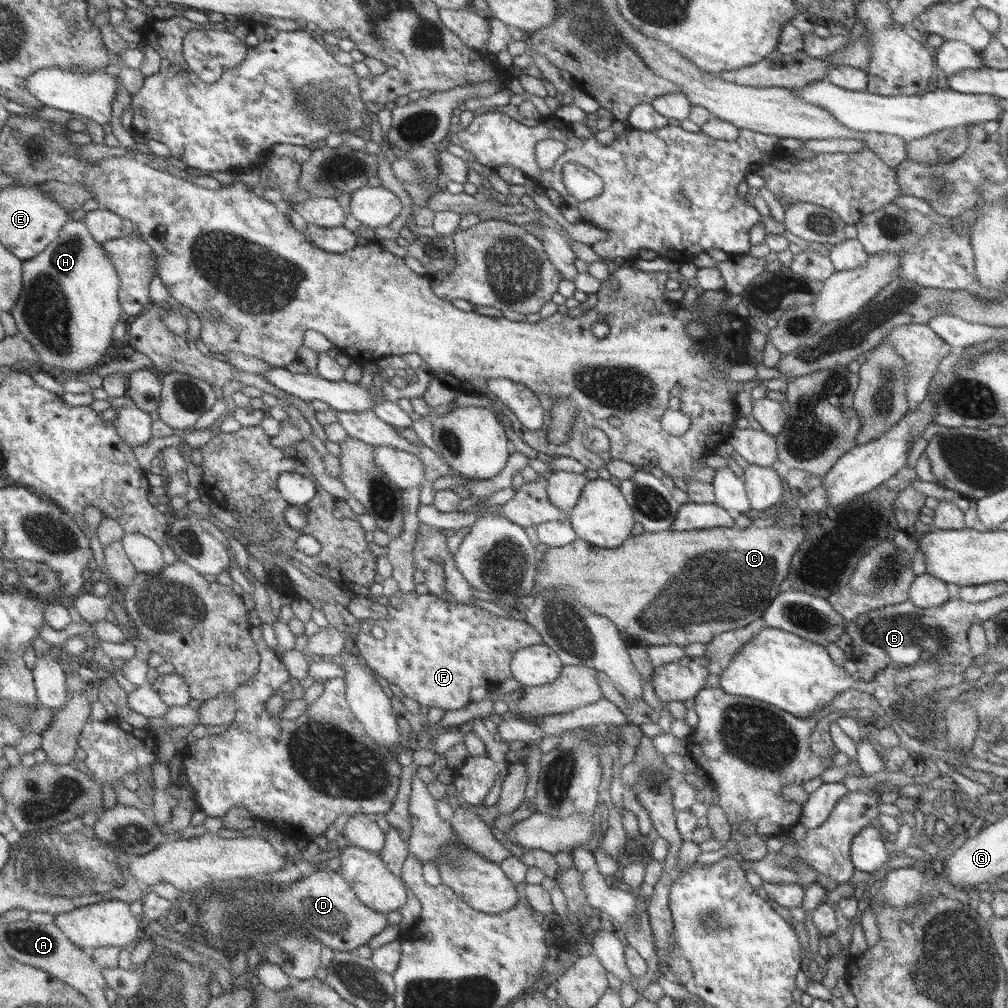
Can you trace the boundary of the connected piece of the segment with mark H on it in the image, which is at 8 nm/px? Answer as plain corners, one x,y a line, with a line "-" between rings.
72,221
48,249
25,261
24,290
10,313
17,322
18,334
34,345
42,363
74,374
88,374
98,368
98,362
102,362
112,348
114,328
122,318
120,314
124,314
120,302
121,286
121,274
105,246
94,238
85,221

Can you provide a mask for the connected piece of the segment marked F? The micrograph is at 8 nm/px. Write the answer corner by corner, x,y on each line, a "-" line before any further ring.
400,590
390,598
387,608
388,615
375,623
386,631
384,639
373,638
369,620
358,626
359,656
380,677
400,686
410,699
445,712
470,706
470,688
480,686
480,678
496,684
513,678
513,654
543,644
542,636
522,616
502,618
480,607
448,601
431,593

